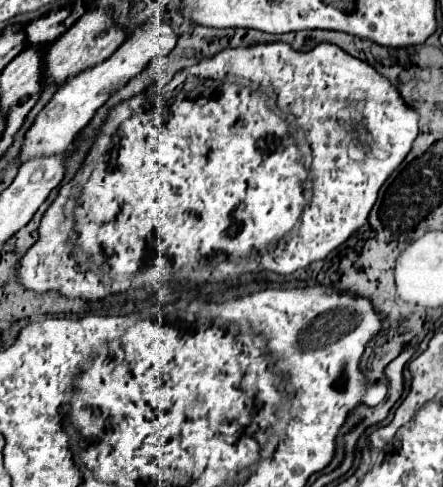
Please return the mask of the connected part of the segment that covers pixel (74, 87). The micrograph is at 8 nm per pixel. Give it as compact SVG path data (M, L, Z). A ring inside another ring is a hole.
M153 16L145 26L137 28L137 32L129 40L125 40L111 54L111 58L107 58L105 62L93 66L89 72L83 72L81 76L75 76L73 80L69 80L69 84L61 86L53 94L49 104L37 114L31 128L25 132L23 146L21 146L21 152L19 152L19 164L25 164L25 162L35 160L35 158L45 158L45 156L65 152L67 146L73 142L73 138L77 136L77 132L91 120L95 110L101 108L105 104L105 100L115 90L119 90L129 78L137 76L149 60L169 54L175 46L175 40L177 40L177 34L171 28L171 24L165 22L161 16ZM41 136L43 136L43 146L39 144Z

